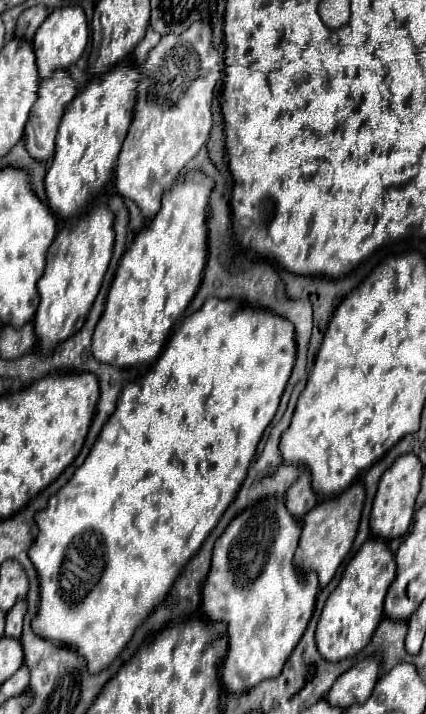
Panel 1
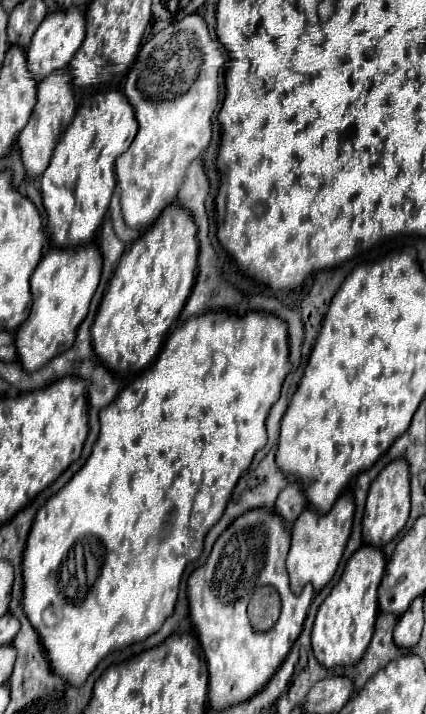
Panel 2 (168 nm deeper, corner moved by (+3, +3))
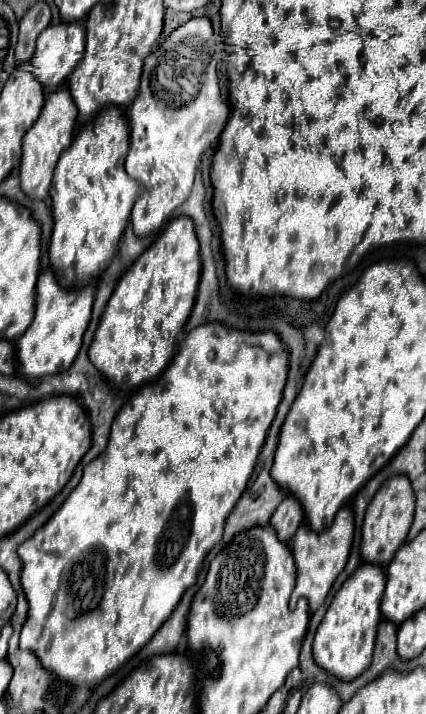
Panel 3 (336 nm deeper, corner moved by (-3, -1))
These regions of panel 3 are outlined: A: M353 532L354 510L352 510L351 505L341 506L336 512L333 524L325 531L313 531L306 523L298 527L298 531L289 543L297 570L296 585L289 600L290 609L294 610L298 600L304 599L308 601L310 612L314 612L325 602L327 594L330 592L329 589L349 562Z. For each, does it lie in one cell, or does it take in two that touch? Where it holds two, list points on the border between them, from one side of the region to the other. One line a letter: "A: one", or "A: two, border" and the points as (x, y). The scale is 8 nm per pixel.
A: one

